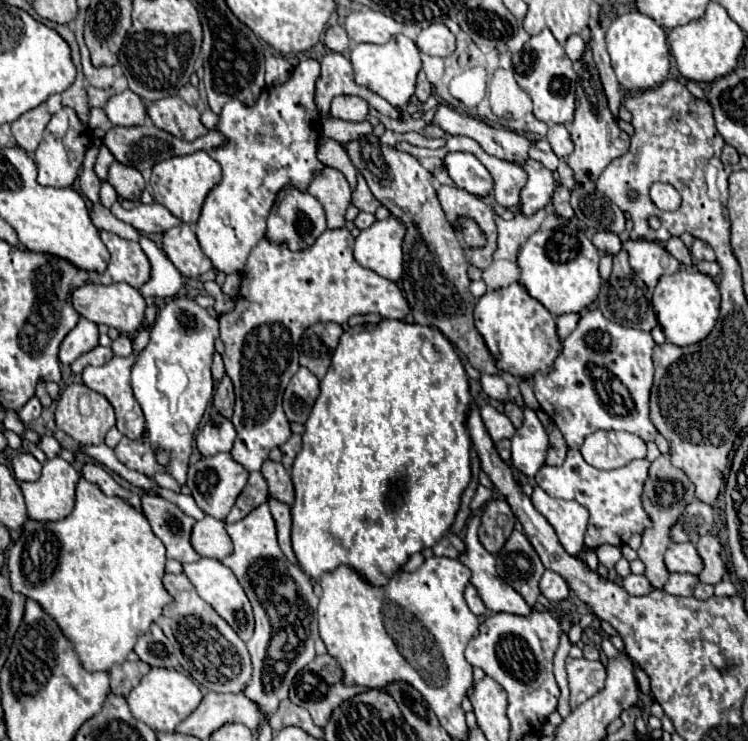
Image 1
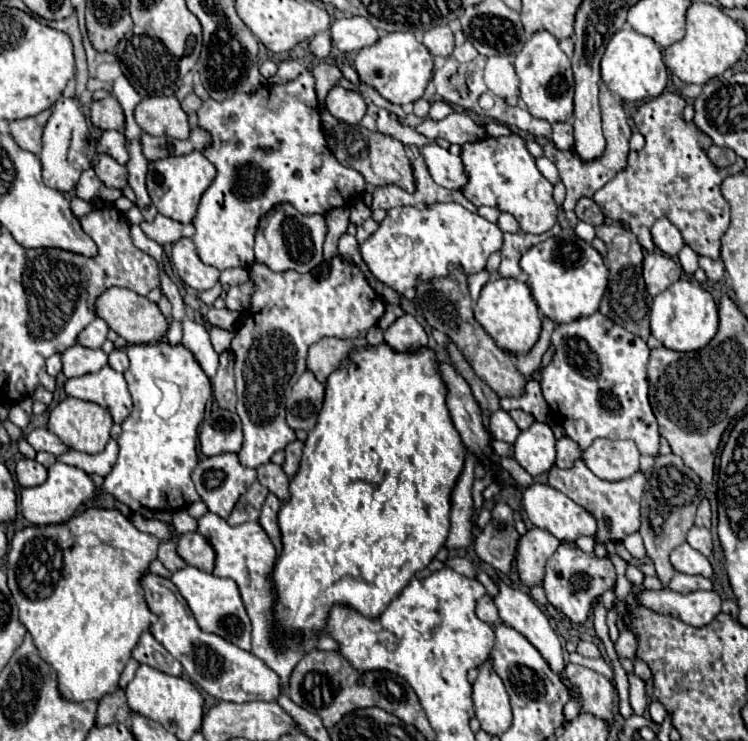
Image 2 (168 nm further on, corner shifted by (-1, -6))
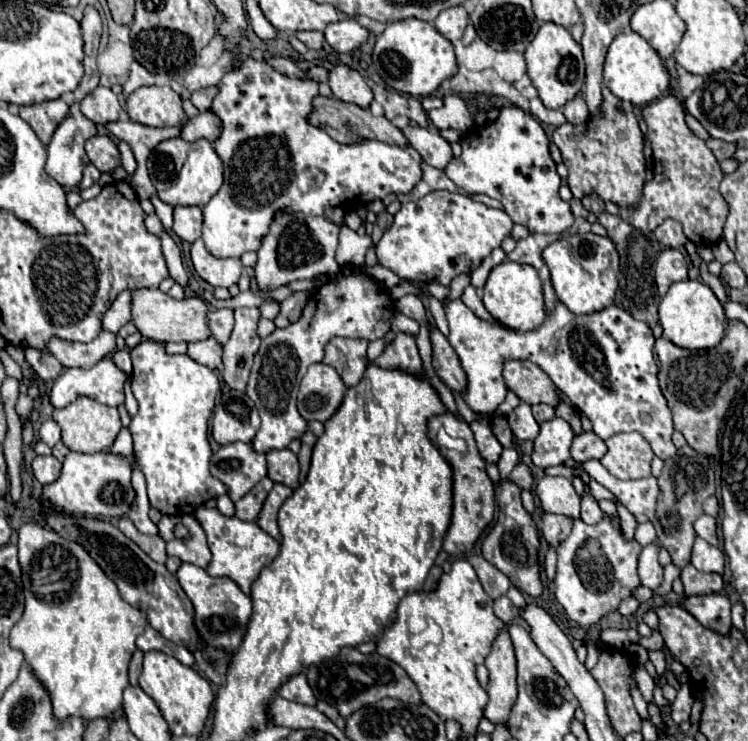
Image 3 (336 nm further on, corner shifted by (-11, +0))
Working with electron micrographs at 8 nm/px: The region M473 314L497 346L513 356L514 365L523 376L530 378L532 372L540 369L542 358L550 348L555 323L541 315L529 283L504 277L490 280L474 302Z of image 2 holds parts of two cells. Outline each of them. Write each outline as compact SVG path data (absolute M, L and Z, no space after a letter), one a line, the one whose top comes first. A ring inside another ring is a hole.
M501 277L487 282L474 302L473 314L497 346L511 356L526 354L540 337L543 316L533 298L529 283L519 279Z
M543 317L540 337L532 349L526 354L521 354L519 357L513 356L514 365L518 371L530 378L532 372L540 369L542 358L545 352L550 348L550 340L554 331L555 323L550 318Z

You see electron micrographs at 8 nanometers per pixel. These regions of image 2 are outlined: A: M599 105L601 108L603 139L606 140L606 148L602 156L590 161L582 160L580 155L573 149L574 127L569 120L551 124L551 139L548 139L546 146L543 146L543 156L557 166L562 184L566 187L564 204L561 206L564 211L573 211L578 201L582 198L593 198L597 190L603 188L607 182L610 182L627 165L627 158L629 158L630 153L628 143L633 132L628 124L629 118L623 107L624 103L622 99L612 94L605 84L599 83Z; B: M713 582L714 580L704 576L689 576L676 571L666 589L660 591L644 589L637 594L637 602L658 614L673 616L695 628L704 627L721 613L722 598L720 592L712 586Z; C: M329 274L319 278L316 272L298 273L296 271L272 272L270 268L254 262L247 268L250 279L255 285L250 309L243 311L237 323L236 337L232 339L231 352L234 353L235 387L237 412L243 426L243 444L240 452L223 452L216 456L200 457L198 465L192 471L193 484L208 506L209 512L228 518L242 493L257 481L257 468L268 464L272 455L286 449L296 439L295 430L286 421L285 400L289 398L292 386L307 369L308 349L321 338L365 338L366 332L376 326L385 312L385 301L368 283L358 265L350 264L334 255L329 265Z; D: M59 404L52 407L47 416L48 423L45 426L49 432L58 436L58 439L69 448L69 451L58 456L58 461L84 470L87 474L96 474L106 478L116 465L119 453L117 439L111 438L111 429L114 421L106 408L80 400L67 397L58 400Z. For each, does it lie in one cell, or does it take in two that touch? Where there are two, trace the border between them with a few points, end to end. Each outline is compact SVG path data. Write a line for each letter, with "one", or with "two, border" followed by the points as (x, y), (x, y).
A: two, border (551, 139), (559, 148), (564, 150), (572, 149)
B: two, border (666, 588), (681, 593), (698, 589), (715, 589)
C: two, border (237, 453), (236, 455), (242, 464), (256, 469)
D: two, border (111, 438), (104, 448), (97, 453), (85, 453), (76, 449), (69, 450)

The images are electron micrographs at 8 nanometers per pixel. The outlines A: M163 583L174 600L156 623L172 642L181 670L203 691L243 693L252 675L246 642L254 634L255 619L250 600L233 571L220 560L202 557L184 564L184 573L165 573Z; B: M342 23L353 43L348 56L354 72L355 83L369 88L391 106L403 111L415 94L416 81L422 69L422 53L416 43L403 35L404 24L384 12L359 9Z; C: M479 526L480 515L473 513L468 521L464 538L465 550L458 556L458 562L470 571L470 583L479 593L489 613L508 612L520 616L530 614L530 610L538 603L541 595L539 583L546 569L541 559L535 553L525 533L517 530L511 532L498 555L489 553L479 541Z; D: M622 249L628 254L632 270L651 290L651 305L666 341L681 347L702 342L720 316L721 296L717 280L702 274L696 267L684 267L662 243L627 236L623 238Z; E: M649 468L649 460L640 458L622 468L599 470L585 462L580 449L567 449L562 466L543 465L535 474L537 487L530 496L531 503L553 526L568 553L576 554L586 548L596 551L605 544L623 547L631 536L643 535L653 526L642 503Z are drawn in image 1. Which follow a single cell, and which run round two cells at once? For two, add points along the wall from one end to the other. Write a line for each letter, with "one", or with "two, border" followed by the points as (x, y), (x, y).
A: two, border (184, 573), (196, 591), (245, 643)
B: two, border (402, 33), (392, 36), (384, 43), (355, 42), (353, 44)
C: two, border (496, 555), (495, 571), (497, 575), (508, 583), (531, 607)
D: two, border (682, 266), (672, 273), (664, 274), (652, 290)
E: two, border (537, 486), (552, 497), (577, 501), (586, 510), (588, 517), (583, 535), (586, 547)

